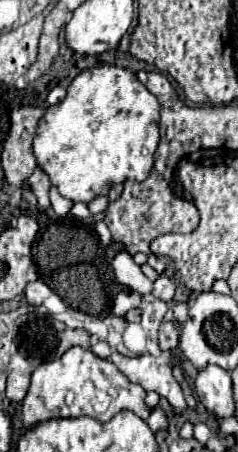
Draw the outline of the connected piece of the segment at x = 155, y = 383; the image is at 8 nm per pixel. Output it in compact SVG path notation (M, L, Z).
M113 351L111 361L115 367L133 383L139 383L145 391L157 391L161 397L165 397L175 413L183 413L187 409L187 403L183 399L183 391L175 377L169 373L169 365L157 363L153 355L141 355L141 357L125 357L117 351Z

